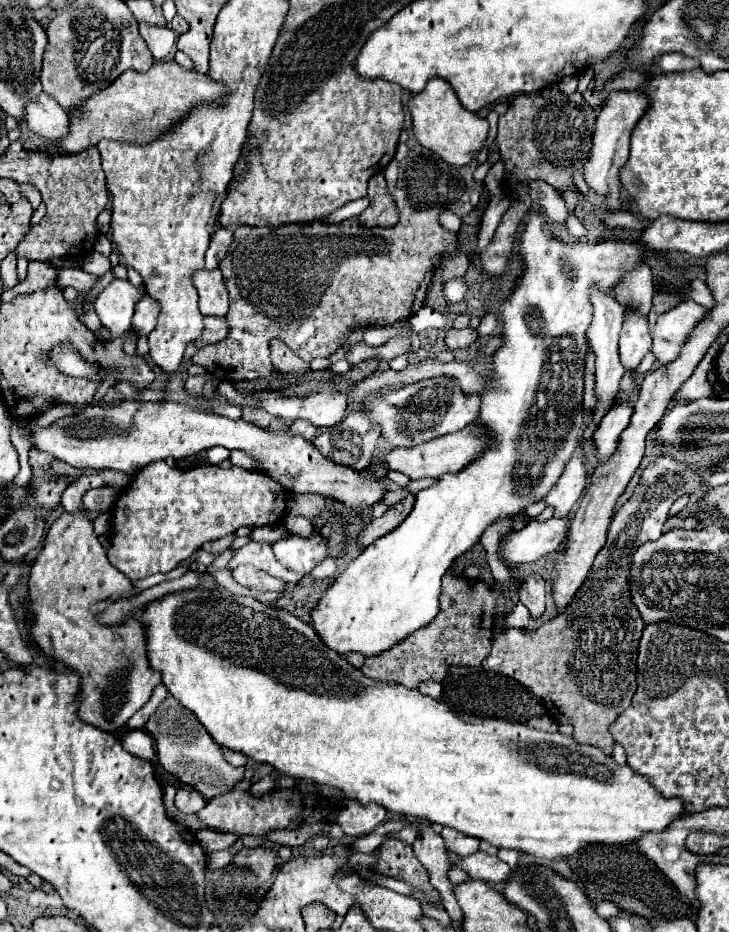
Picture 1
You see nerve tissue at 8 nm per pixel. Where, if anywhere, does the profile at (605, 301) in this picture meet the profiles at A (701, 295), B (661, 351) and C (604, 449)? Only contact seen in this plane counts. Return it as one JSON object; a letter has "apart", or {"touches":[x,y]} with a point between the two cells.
{"A":"apart","B":"apart","C":{"touches":[602,418]}}

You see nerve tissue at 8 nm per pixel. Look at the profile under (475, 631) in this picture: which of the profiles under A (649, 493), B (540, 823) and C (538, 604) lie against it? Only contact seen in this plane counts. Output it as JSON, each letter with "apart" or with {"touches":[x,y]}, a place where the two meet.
{"A":{"touches":[490,649]},"B":{"touches":[386,681]},"C":"apart"}

